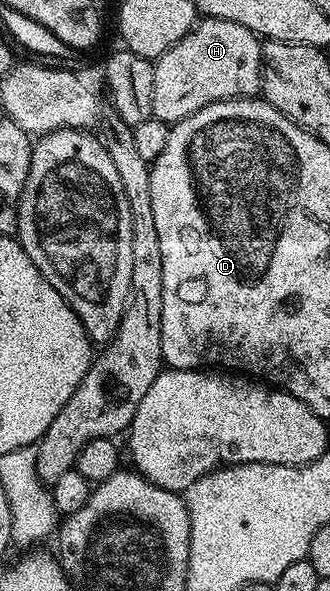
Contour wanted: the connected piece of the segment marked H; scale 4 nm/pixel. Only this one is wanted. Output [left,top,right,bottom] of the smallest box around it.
[153,16,262,126]

